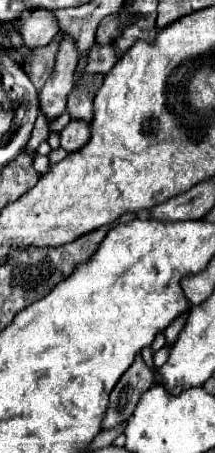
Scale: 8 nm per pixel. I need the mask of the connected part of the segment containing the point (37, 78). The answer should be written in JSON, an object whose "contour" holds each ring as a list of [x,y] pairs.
{"contour":[[[64,31],[58,33],[58,37],[46,47],[46,49],[36,49],[26,57],[24,63],[24,71],[30,77],[30,81],[34,83],[36,89],[42,89],[42,85],[46,83],[46,79],[52,75],[54,69],[54,61],[56,61],[56,53],[60,47],[60,41],[64,39]]]}

